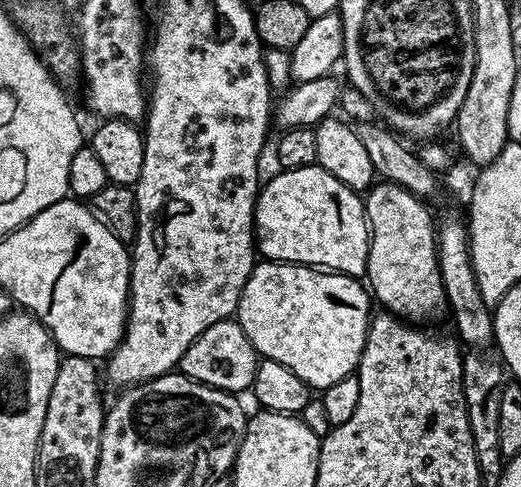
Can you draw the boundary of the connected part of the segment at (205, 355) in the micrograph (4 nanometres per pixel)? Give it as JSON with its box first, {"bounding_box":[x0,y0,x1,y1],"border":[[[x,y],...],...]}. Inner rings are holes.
{"bounding_box":[177,319,257,394],"border":[[[228,319],[213,323],[185,351],[177,366],[178,372],[199,381],[202,385],[211,385],[214,389],[224,389],[226,393],[242,394],[242,389],[250,390],[255,384],[255,366],[257,354],[253,343],[245,335],[238,320]]]}

